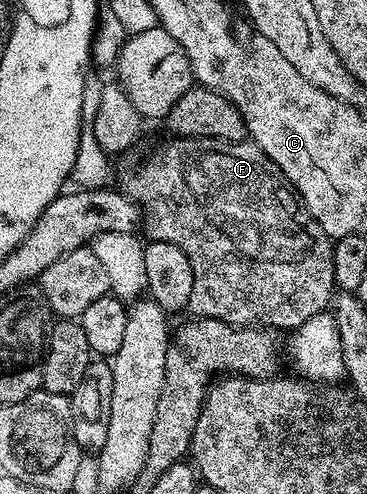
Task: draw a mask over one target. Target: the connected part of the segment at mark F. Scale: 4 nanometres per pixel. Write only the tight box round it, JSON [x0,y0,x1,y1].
[121,137,337,329]

